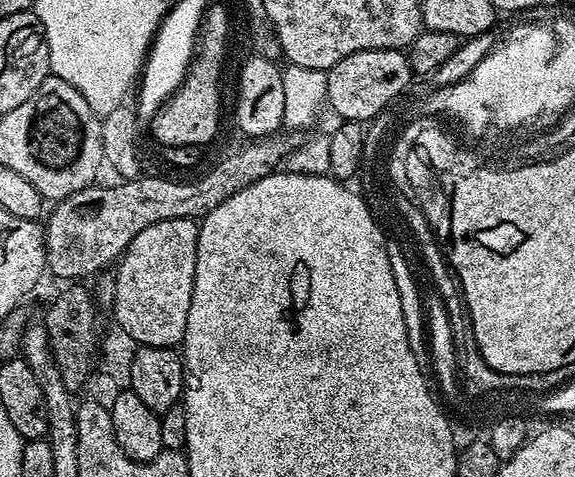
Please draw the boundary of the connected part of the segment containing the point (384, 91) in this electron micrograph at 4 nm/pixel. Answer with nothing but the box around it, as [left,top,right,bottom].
[326,49,411,123]

